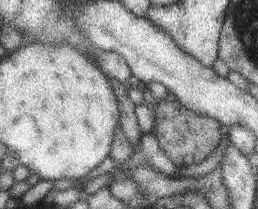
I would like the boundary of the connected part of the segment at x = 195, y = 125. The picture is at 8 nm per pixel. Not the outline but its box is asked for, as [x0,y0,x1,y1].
[153,95,221,166]

